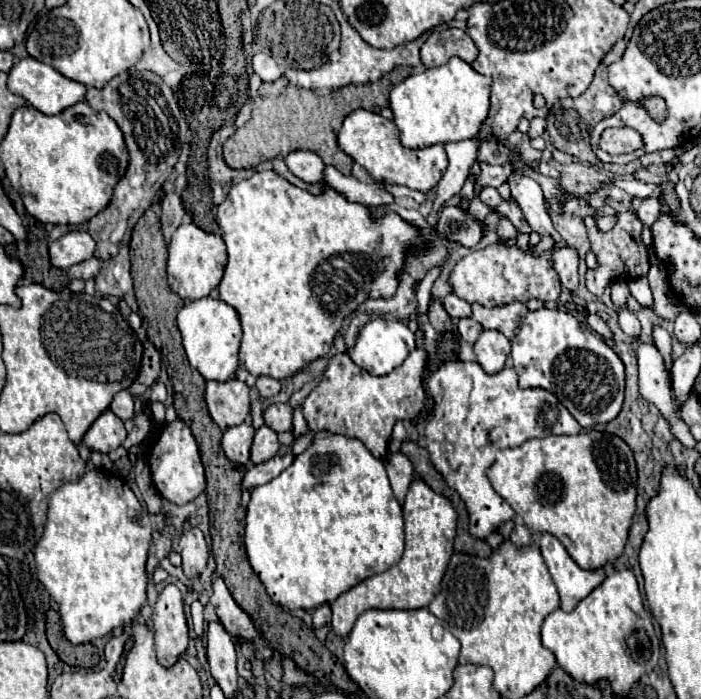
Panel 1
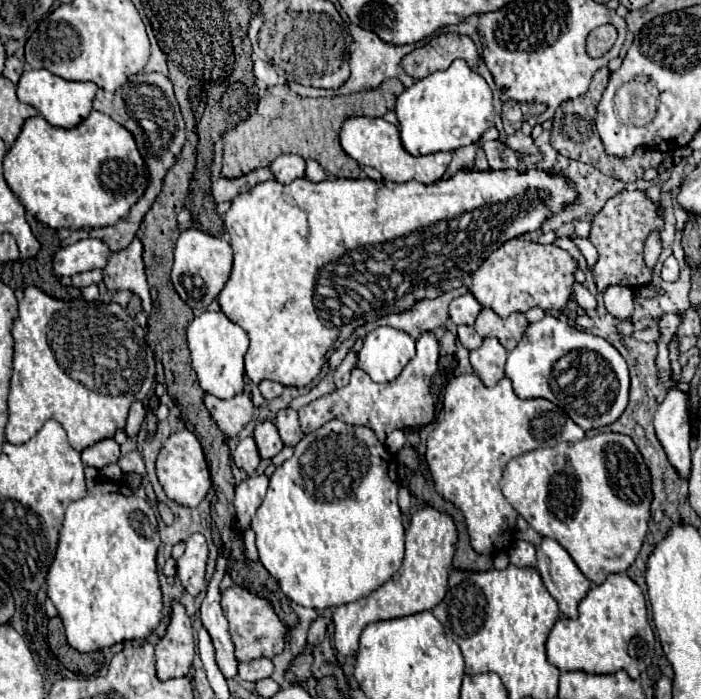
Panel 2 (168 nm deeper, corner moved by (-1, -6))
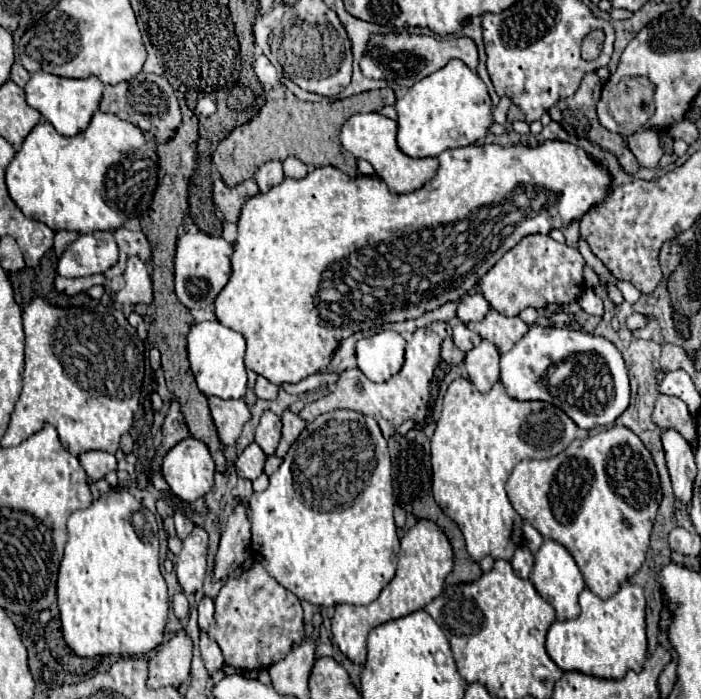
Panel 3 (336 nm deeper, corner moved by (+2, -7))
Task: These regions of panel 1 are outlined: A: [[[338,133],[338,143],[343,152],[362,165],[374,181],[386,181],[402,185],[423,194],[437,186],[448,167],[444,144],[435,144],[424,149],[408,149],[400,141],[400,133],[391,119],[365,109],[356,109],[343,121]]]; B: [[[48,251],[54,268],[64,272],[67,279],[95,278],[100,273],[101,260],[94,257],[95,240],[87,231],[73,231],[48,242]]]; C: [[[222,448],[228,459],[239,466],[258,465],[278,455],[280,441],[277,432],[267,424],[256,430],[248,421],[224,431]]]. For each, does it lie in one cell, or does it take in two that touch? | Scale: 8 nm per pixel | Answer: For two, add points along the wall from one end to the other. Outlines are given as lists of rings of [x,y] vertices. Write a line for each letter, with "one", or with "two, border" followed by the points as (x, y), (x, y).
A: one
B: two, border (93, 257), (91, 256), (81, 262), (72, 264), (64, 272)
C: two, border (256, 430), (249, 449), (249, 461), (251, 463)

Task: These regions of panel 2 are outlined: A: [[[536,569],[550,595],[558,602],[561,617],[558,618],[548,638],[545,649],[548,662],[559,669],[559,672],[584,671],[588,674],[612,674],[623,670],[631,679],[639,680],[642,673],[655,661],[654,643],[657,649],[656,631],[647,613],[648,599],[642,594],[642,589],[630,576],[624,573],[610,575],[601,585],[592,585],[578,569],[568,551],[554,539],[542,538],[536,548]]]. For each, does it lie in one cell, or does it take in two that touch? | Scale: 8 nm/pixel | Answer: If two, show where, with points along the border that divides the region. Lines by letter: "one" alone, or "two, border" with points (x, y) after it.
A: two, border (592, 585), (578, 604), (578, 616), (575, 618), (565, 615), (561, 616)

